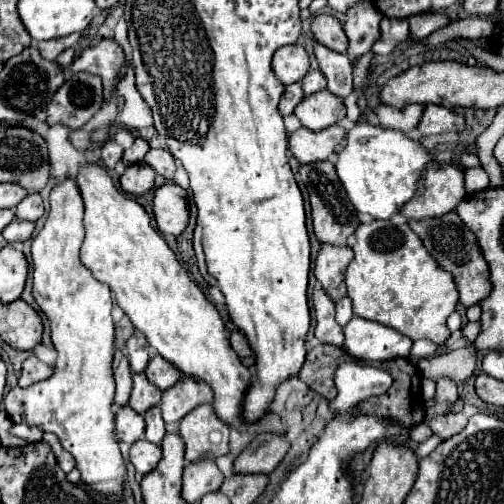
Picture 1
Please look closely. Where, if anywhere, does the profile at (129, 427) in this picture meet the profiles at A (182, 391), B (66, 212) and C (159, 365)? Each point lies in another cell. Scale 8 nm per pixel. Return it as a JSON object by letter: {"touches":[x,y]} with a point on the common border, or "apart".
{"A":"apart","B":{"touches":[114,425]},"C":"apart"}

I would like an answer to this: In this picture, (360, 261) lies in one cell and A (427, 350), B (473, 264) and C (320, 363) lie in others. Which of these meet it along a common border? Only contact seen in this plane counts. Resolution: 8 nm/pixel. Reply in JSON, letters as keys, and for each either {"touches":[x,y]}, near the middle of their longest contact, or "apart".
{"A":{"touches":[430,340]},"B":{"touches":[435,259]},"C":"apart"}

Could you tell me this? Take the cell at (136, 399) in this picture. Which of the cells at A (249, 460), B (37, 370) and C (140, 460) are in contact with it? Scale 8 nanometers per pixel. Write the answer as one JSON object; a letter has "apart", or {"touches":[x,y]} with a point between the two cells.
{"A":"apart","B":"apart","C":"apart"}

